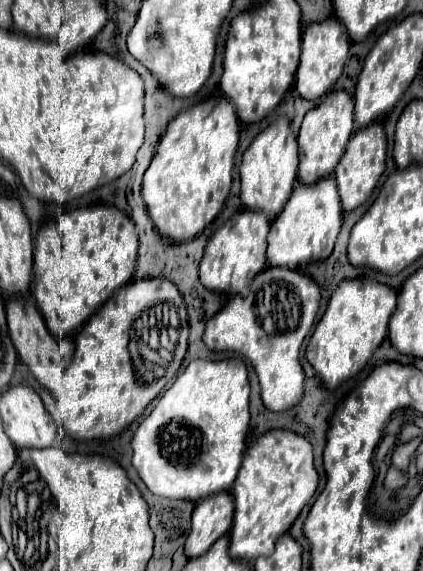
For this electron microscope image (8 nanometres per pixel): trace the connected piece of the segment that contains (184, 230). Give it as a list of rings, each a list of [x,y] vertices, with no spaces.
[[[226,97],[204,99],[168,123],[142,183],[148,215],[160,235],[174,241],[192,239],[222,211],[232,185],[236,149],[238,117]]]

